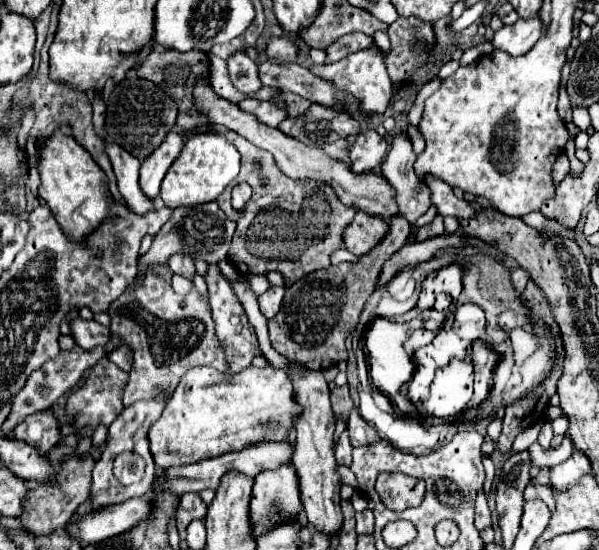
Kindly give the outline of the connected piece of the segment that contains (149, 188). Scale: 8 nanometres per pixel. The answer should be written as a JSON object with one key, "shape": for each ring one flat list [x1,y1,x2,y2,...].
{"shape":[[173,129,165,141,161,143,161,147,157,147,143,163,141,163,141,177,139,177,139,185,145,191,145,195,149,195,151,199,155,199,159,195,159,187,161,181,167,173,167,169,171,167,171,163,177,159,177,155,181,153,185,145,185,137,179,129]]}

